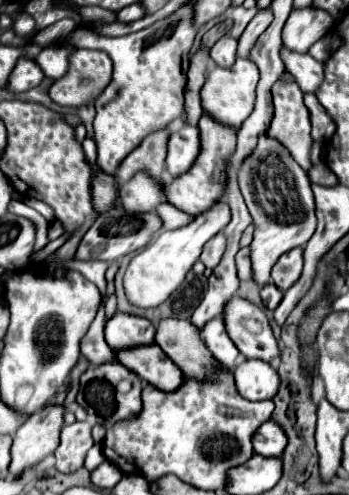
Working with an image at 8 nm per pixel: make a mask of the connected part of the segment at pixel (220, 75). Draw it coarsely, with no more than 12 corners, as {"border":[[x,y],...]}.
{"border":[[256,63],[214,65],[200,89],[202,109],[240,129],[254,109]]}

